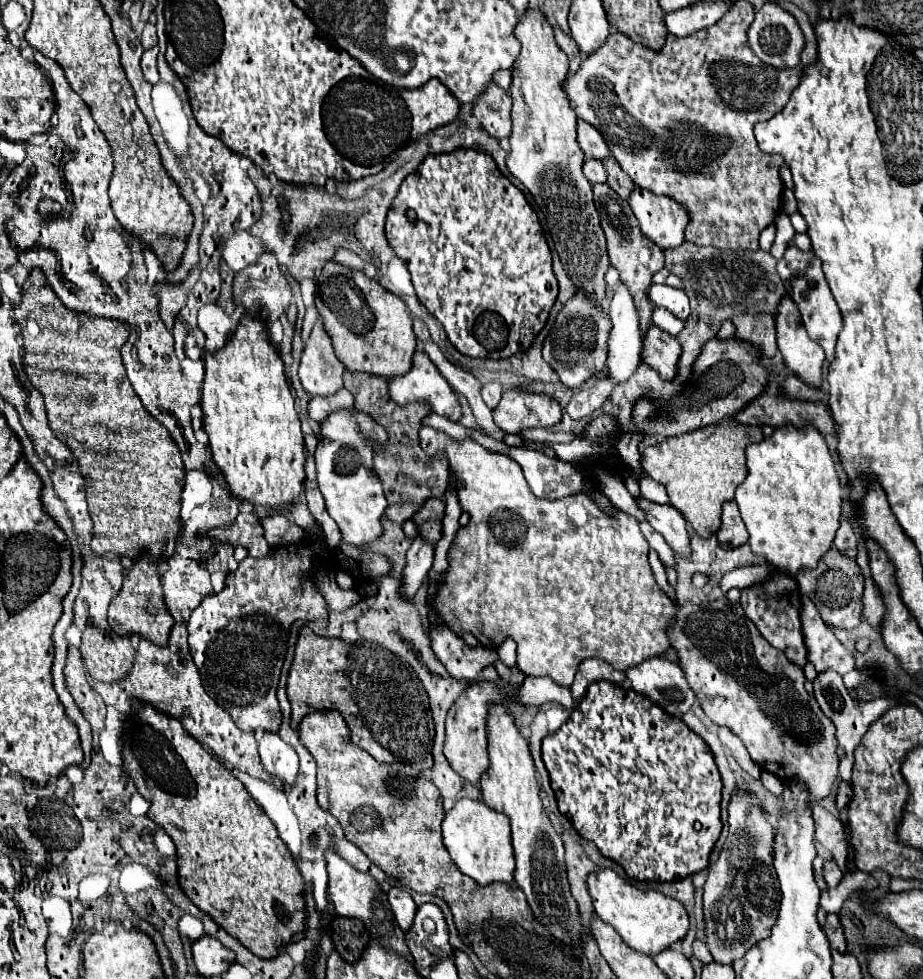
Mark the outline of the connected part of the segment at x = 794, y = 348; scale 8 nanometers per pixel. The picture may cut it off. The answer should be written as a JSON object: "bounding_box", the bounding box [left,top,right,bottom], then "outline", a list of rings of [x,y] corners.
{"bounding_box":[775,296,825,386],"outline":[[[789,296],[777,306],[775,326],[777,326],[777,346],[783,354],[787,368],[791,368],[801,380],[811,386],[821,386],[821,366],[825,354],[821,346],[809,338],[805,328],[801,328],[801,314]]]}

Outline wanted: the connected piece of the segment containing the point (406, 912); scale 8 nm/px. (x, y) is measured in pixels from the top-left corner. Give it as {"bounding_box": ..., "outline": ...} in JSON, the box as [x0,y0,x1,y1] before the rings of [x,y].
{"bounding_box":[387,888,417,932],"outline":[[[391,888],[387,896],[389,896],[389,904],[391,904],[395,920],[407,932],[413,924],[413,916],[415,916],[415,910],[417,910],[411,894],[407,890],[401,890],[401,888]]]}

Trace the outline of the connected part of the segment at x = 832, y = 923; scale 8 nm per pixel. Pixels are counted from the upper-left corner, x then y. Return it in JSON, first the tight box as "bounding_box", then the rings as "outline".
{"bounding_box":[825,914,847,952],"outline":[[[829,914],[829,916],[827,916],[825,934],[827,934],[829,942],[831,942],[831,948],[841,950],[841,952],[847,952],[847,940],[845,940],[843,926],[841,926],[841,920],[839,920],[837,914]]]}

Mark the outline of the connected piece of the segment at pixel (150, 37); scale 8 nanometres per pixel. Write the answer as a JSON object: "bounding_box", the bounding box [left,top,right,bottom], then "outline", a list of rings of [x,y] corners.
{"bounding_box":[141,24,157,50],"outline":[[[147,24],[145,30],[141,32],[141,44],[145,50],[153,48],[157,44],[157,34],[155,34],[155,26],[153,24]]]}

